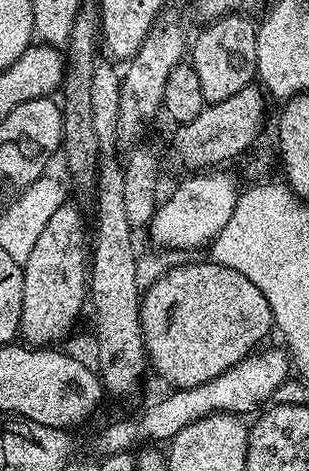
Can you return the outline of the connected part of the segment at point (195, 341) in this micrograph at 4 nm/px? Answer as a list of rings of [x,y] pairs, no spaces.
[[[182,263],[179,267],[163,270],[162,274],[140,295],[140,321],[142,339],[146,342],[149,366],[174,389],[192,389],[220,377],[244,356],[251,354],[258,343],[275,326],[273,310],[264,294],[243,273],[220,264]]]

